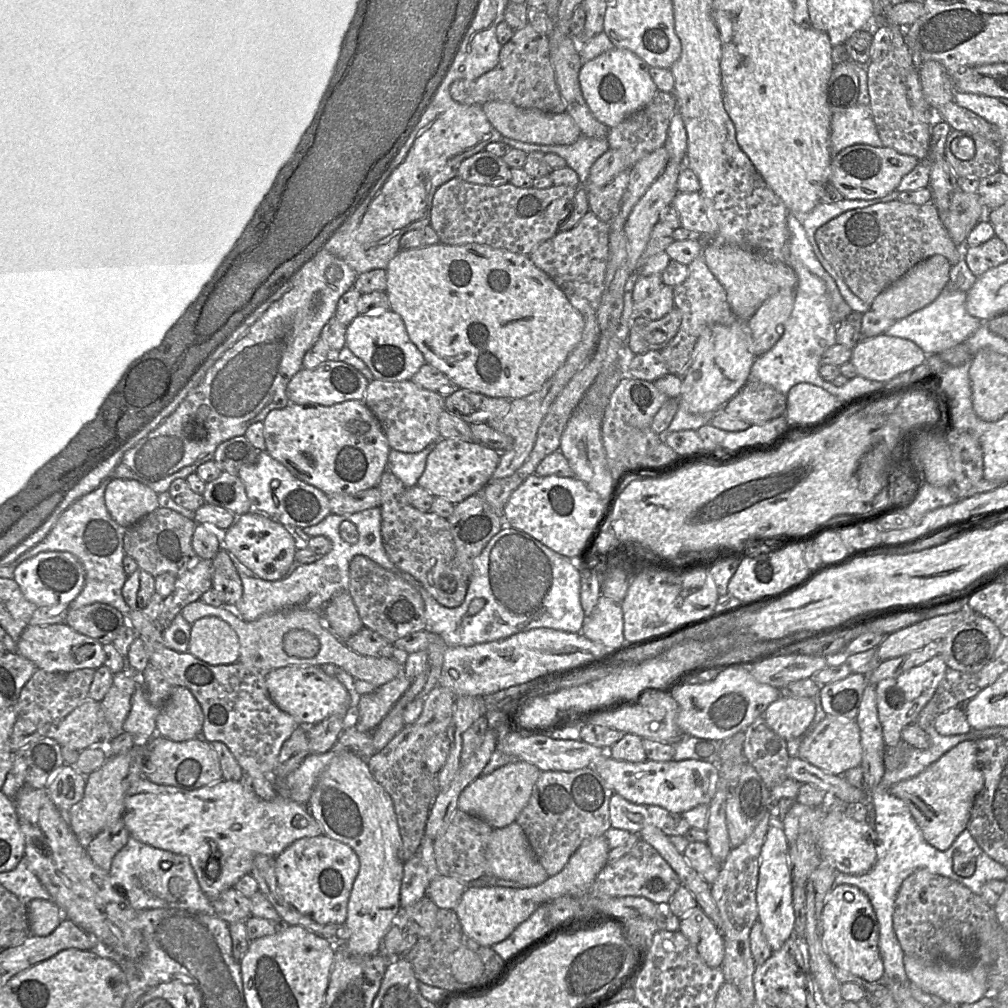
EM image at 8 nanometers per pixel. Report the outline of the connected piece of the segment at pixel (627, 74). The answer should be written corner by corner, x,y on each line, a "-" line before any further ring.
613,47
611,50
608,50
600,54
599,56
593,58
592,60
584,61
579,72
579,84
583,98
593,117
610,129
619,125
625,118
627,118
632,113
646,106
653,99
653,97
655,96
658,90
650,76
649,66
646,64
646,62
640,59
636,54
634,54
630,50
624,48
617,48
617,47

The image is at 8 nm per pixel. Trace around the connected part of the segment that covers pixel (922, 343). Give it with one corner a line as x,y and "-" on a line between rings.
947,285
935,301
908,317
895,321
884,334
912,341
926,355
939,355
947,349
964,343
984,324
969,314
966,308
966,299
966,292
950,289

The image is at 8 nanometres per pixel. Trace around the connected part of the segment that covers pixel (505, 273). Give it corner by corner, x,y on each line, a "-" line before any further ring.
437,243
417,249
400,249
386,268
385,292
389,299
389,309
402,318
410,340
422,353
426,364
444,373
453,386
493,398
514,400
526,397
541,389
579,344
585,327
580,312
571,305
555,282
533,264
529,256
518,255
486,245
451,246

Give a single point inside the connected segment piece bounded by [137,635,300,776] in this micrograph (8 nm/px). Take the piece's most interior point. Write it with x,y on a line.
238,712

